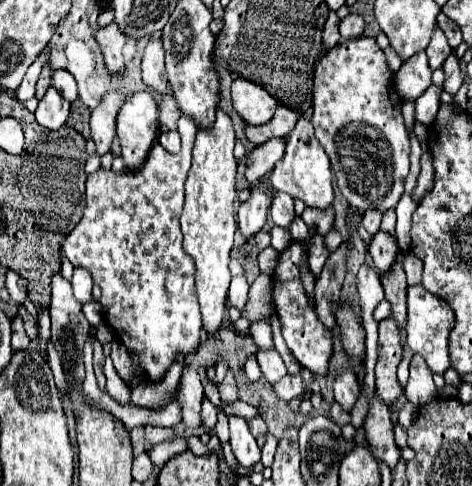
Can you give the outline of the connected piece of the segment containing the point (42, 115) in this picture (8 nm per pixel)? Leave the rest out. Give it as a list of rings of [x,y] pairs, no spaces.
[[[53,86],[45,92],[45,96],[39,102],[39,108],[35,110],[35,118],[43,128],[49,130],[59,130],[59,126],[63,126],[67,122],[69,116],[69,102],[59,94],[59,90],[55,90]]]

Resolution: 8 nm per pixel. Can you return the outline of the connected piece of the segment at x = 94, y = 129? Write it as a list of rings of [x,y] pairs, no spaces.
[[[111,90],[101,100],[101,104],[91,112],[89,126],[91,126],[91,136],[99,156],[109,152],[111,148],[111,142],[115,138],[115,122],[121,106],[123,106],[123,94],[119,94],[119,90]]]

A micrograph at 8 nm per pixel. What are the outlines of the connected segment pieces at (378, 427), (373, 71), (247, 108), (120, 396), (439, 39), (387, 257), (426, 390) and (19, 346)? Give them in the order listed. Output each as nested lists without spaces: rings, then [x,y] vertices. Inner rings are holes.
[[[371,398],[371,408],[365,418],[365,432],[367,432],[367,440],[371,444],[373,456],[377,460],[387,462],[391,468],[395,468],[395,464],[401,456],[401,450],[395,444],[389,410],[377,398]]]
[[[361,36],[361,38],[345,40],[337,44],[315,66],[311,124],[315,128],[315,136],[319,138],[319,144],[323,146],[323,150],[327,152],[331,160],[331,168],[337,178],[337,186],[341,194],[357,210],[375,208],[375,210],[385,212],[393,208],[403,194],[403,182],[409,174],[411,146],[409,146],[405,120],[401,114],[403,100],[395,90],[393,76],[395,74],[389,68],[383,50],[377,46],[377,40],[369,36]]]
[[[237,78],[233,82],[231,96],[235,110],[251,126],[267,124],[277,110],[277,100],[271,94],[267,94],[267,90],[243,78]]]
[[[107,360],[103,370],[107,376],[107,394],[115,398],[119,404],[131,404],[131,386],[123,378],[119,378],[113,362]]]
[[[435,26],[433,36],[431,36],[431,42],[429,42],[429,46],[425,48],[425,54],[427,54],[427,58],[429,58],[431,70],[441,68],[449,52],[451,52],[451,46],[447,44],[447,38],[445,38],[443,30],[441,30],[439,26]]]
[[[379,230],[375,236],[373,236],[373,242],[371,242],[371,256],[373,256],[373,262],[375,266],[379,268],[381,274],[387,274],[393,260],[395,260],[395,254],[397,254],[399,246],[397,246],[397,238],[385,230]]]
[[[413,354],[413,358],[411,358],[409,382],[405,388],[405,396],[415,406],[423,406],[437,396],[437,390],[433,384],[433,372],[429,370],[427,362],[423,362],[421,354]]]
[[[15,316],[11,326],[13,326],[13,340],[11,340],[13,350],[25,350],[31,344],[31,340],[27,338],[27,334],[23,330],[23,320],[19,316]]]

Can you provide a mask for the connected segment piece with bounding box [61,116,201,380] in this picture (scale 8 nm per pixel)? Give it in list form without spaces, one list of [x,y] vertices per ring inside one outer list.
[[[181,116],[177,123],[181,134],[181,150],[177,154],[167,152],[159,142],[147,154],[143,168],[113,172],[99,168],[87,178],[87,206],[81,222],[65,238],[61,254],[71,260],[73,266],[81,266],[91,272],[93,282],[101,288],[101,306],[107,324],[115,336],[133,354],[135,364],[147,374],[149,380],[159,380],[169,364],[173,364],[177,352],[189,354],[199,344],[201,310],[195,290],[195,262],[183,250],[183,234],[179,218],[185,202],[185,178],[192,162],[192,150],[197,134],[195,122],[189,116]]]

